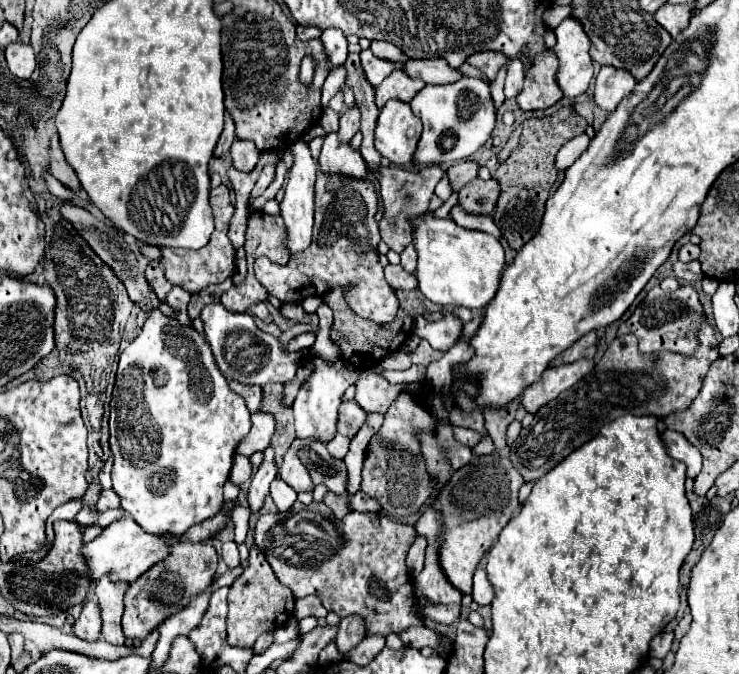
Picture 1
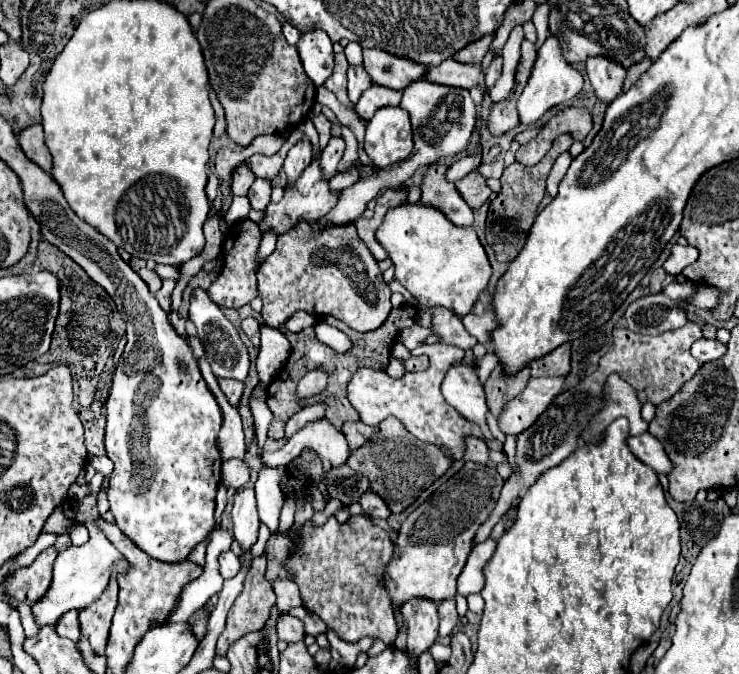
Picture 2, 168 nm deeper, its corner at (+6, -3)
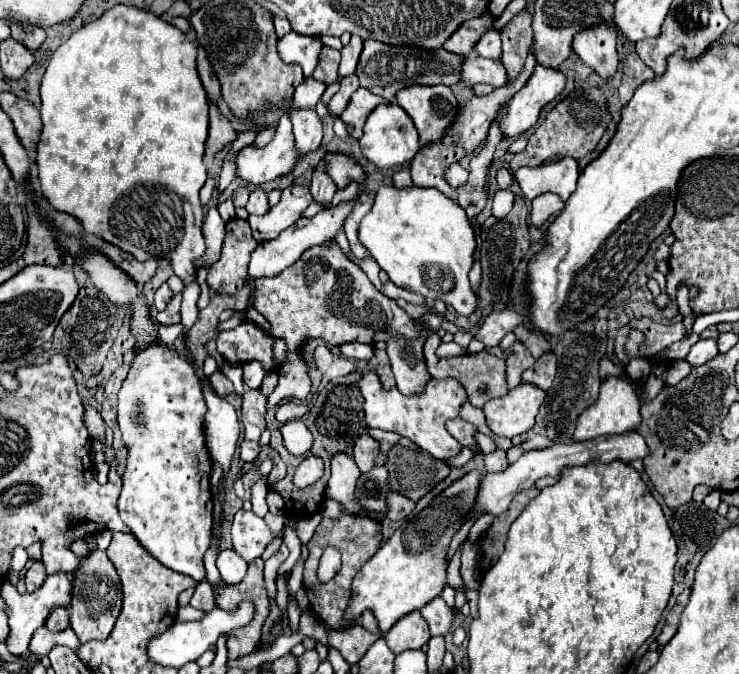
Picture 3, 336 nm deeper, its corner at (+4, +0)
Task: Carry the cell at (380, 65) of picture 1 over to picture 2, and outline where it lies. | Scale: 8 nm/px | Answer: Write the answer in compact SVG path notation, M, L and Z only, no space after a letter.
M362 66L348 68L348 98L354 98L354 104L360 98L360 92L364 92L364 88L370 88L370 86L372 86L372 80L368 80Z

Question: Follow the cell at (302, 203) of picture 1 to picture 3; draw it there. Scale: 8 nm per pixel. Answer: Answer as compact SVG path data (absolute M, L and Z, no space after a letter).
M288 107L286 113L290 113L292 125L294 125L294 137L296 137L296 149L298 153L310 155L314 153L322 143L322 121L318 119L314 109L292 109Z

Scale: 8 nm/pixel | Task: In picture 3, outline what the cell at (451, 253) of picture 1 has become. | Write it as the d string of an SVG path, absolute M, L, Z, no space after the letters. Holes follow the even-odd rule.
M380 187L374 199L372 211L364 217L358 231L360 241L388 273L390 281L408 291L420 293L426 299L442 299L452 305L460 315L470 315L476 309L476 295L470 289L468 273L474 263L476 233L466 217L466 211L438 189L396 189ZM438 265L438 289L434 285L432 269ZM444 275L452 275L454 289L442 293L440 281Z

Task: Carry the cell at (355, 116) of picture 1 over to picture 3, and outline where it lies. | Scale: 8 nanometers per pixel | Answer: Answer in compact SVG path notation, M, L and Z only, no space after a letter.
M320 159L320 163L316 165L314 169L314 175L312 175L312 185L310 185L310 193L314 197L314 201L320 201L320 203L330 203L334 193L336 193L336 185L334 181L330 181L330 175L326 175L326 161Z

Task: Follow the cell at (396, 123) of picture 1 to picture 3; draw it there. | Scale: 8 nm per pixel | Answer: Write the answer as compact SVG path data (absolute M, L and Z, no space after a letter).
M396 103L380 105L366 119L364 135L360 139L360 149L362 149L362 155L372 165L376 165L380 169L388 169L388 167L402 165L406 161L410 161L418 153L418 149L420 149L418 133L416 133L416 127L414 127L412 119L406 115L406 111L402 107L398 107Z

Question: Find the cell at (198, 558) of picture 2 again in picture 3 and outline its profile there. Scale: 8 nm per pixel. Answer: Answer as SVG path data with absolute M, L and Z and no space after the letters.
M202 579L198 585L196 585L196 591L190 599L190 605L194 609L202 609L202 611L210 611L216 607L216 601L214 601L214 593L212 593L212 585Z

